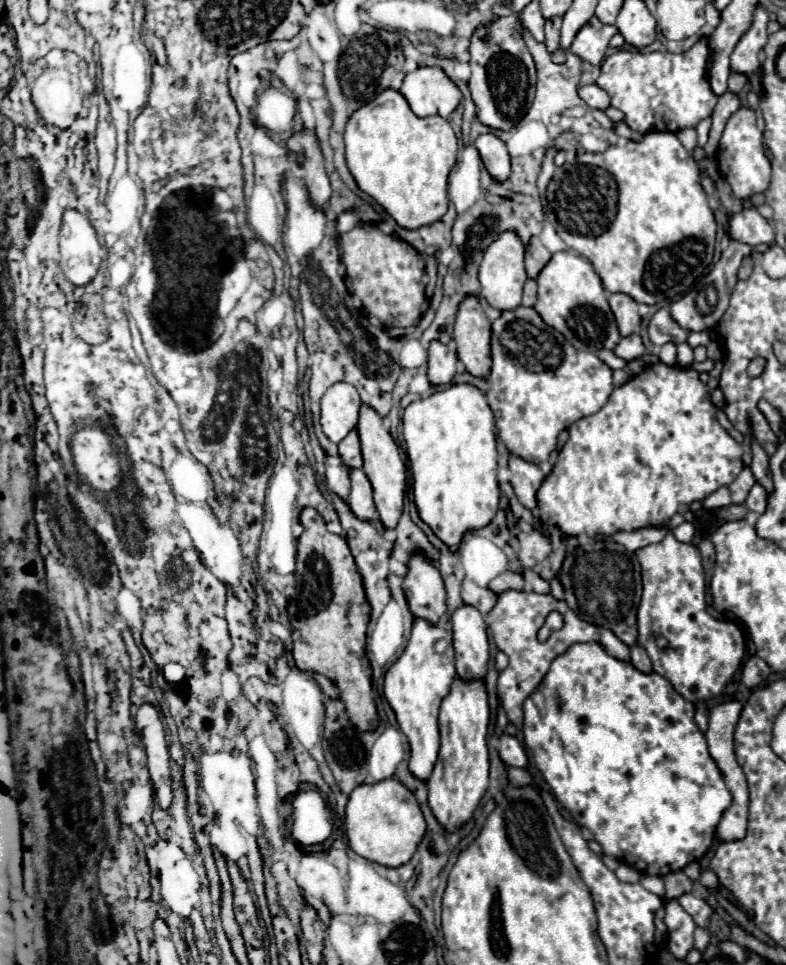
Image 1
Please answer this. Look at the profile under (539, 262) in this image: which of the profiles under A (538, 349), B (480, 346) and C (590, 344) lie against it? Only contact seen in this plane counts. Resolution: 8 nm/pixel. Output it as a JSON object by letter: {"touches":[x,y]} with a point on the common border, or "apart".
{"A":"apart","B":"apart","C":{"touches":[542,268]}}

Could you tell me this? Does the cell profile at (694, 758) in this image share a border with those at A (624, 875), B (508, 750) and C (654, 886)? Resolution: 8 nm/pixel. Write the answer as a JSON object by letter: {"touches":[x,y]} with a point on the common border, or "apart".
{"A":{"touches":[631,866]},"B":{"touches":[525,749]},"C":{"touches":[652,875]}}

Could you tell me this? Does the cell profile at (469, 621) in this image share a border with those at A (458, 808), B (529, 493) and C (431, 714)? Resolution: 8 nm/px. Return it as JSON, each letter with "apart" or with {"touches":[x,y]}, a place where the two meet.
{"A":{"touches":[469,678]},"B":"apart","C":{"touches":[453,650]}}

